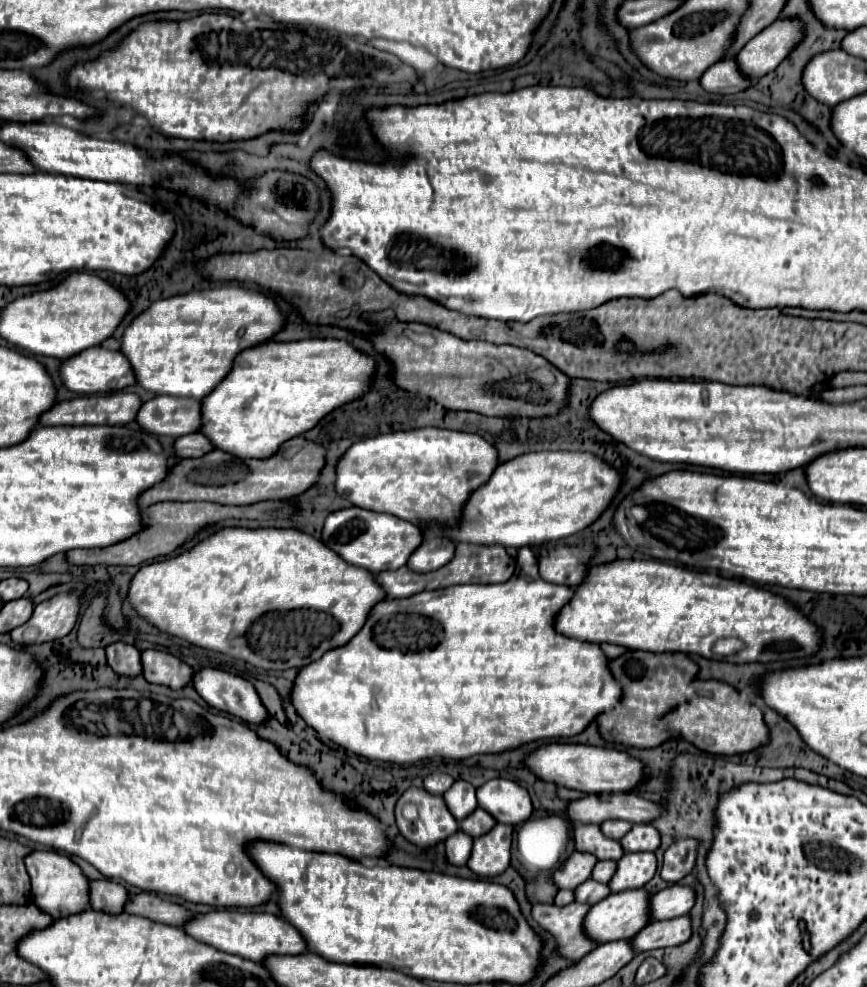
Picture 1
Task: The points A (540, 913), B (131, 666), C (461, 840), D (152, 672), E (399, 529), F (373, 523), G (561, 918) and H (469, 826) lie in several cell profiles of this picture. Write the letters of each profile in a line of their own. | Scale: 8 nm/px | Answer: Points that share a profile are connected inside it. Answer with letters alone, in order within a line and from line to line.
A G
B
C
D
E F
H

